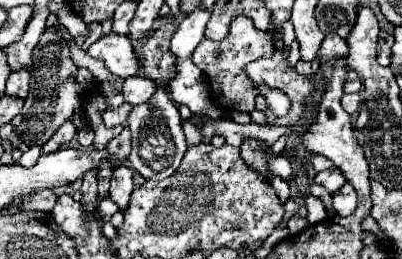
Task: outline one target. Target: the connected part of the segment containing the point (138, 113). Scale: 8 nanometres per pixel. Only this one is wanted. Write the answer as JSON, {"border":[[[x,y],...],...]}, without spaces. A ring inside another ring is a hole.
{"border":[[[156,86],[156,92],[148,102],[136,104],[130,110],[128,128],[132,132],[132,152],[128,164],[146,180],[164,180],[166,176],[170,176],[178,168],[188,148],[180,124],[182,118],[178,114],[178,108],[170,100],[168,90],[164,86]]]}

